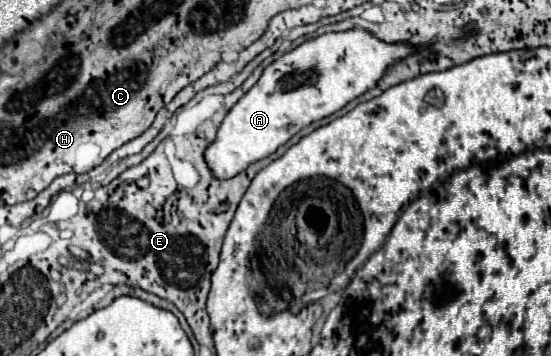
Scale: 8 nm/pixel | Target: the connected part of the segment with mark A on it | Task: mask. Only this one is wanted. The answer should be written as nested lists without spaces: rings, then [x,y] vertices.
[[[354,28],[328,32],[302,42],[268,64],[260,80],[230,108],[218,128],[216,140],[206,148],[204,160],[218,180],[234,178],[250,164],[274,154],[310,122],[326,118],[350,100],[374,88],[386,70],[410,56],[410,42],[384,42],[372,32]]]

